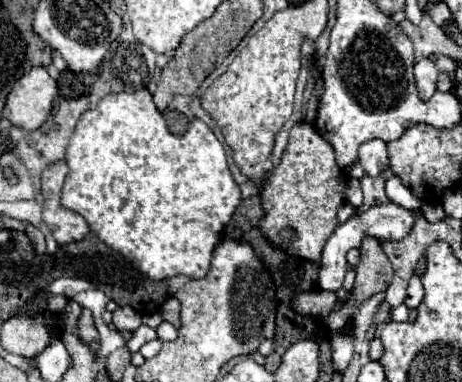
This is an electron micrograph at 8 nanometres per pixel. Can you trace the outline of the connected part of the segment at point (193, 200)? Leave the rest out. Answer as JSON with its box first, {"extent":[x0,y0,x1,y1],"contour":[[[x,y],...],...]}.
{"extent":[62,87,242,281],"contour":[[[146,87],[140,91],[134,91],[134,93],[108,93],[104,99],[100,99],[100,103],[94,109],[88,109],[80,115],[74,135],[72,135],[68,149],[66,149],[66,161],[68,161],[70,171],[68,171],[64,187],[62,187],[62,205],[80,213],[88,221],[90,229],[100,237],[100,241],[104,241],[108,247],[112,247],[114,251],[124,255],[144,277],[148,277],[152,281],[164,281],[164,279],[176,277],[176,275],[188,275],[192,279],[206,277],[206,273],[210,269],[210,261],[212,261],[212,251],[224,239],[224,229],[228,227],[236,207],[240,205],[242,193],[240,193],[240,187],[228,169],[226,151],[224,151],[222,143],[216,139],[216,135],[212,133],[212,129],[204,121],[194,119],[184,135],[172,135],[168,131],[166,119],[156,109],[152,95]]]}

